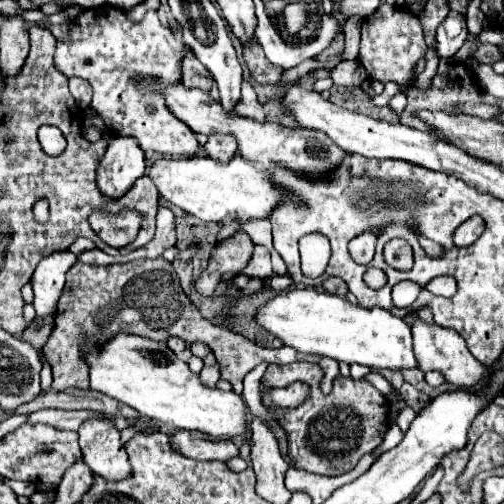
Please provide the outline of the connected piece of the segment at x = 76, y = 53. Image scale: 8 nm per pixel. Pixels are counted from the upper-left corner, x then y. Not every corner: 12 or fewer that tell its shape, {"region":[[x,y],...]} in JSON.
{"region":[[83,10],[55,66],[93,88],[113,136],[195,156],[195,134],[135,74],[181,80],[185,44],[157,12]]}

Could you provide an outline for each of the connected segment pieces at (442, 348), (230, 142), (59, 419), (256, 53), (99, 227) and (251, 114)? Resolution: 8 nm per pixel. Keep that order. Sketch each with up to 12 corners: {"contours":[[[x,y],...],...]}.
{"contours":[[[413,324],[419,370],[439,370],[455,388],[487,372],[455,330]],[[211,134],[205,154],[227,162],[237,152],[231,134]],[[37,410],[27,424],[77,430],[93,410]],[[257,42],[243,48],[253,82],[277,84],[285,70],[265,58]],[[91,212],[103,242],[123,248],[137,238],[141,212]],[[243,82],[237,116],[265,120],[263,108],[249,82]]]}

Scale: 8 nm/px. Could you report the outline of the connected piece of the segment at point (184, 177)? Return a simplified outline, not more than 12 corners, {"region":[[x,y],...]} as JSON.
{"region":[[161,158],[149,178],[205,222],[255,220],[283,200],[257,164]]}

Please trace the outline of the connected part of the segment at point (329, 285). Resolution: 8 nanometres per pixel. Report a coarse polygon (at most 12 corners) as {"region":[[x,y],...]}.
{"region":[[327,278],[323,290],[345,296],[349,292],[341,278]]}

